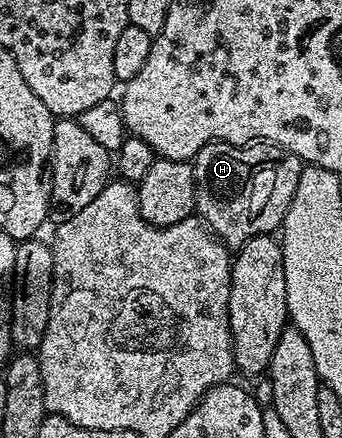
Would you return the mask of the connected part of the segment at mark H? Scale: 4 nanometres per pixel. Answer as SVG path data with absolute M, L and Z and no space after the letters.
M254 142L244 146L240 144L208 144L203 146L203 150L199 150L197 155L193 157L193 177L195 178L195 212L202 224L230 250L239 250L251 238L256 236L268 236L276 233L280 229L281 224L285 221L287 210L291 206L291 198L295 194L295 186L299 186L299 174L303 167L303 161L295 154L291 154L286 148L281 148L277 144L267 144L264 142Z

